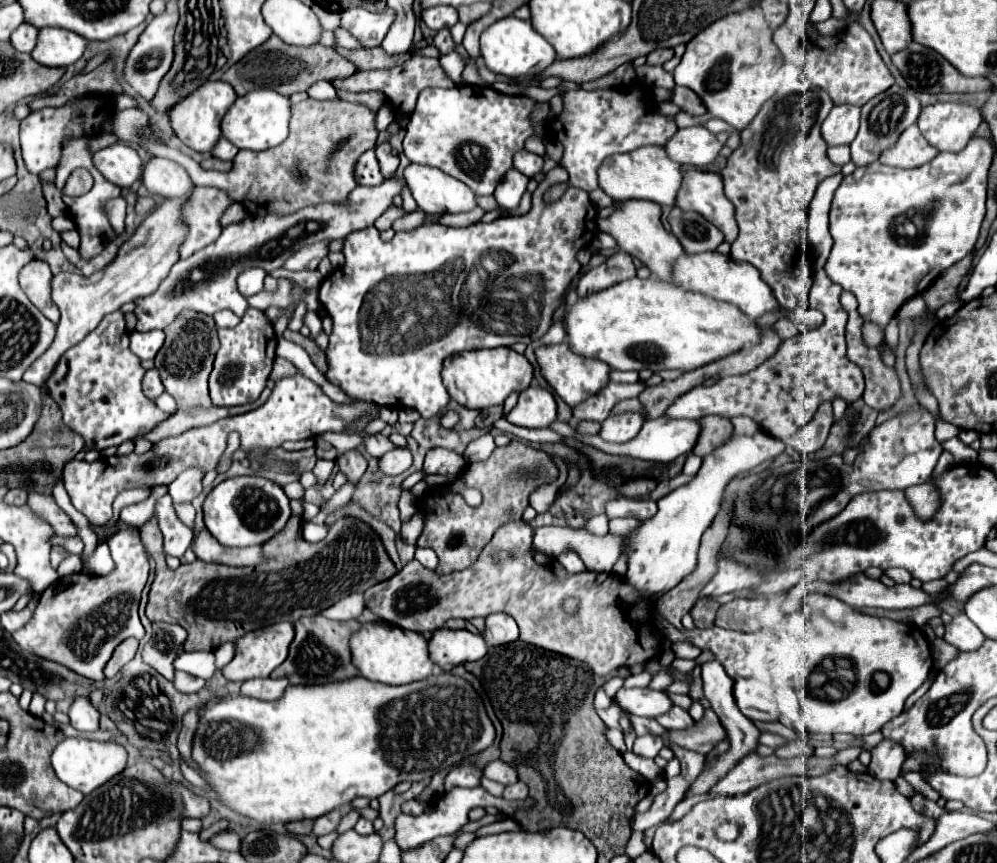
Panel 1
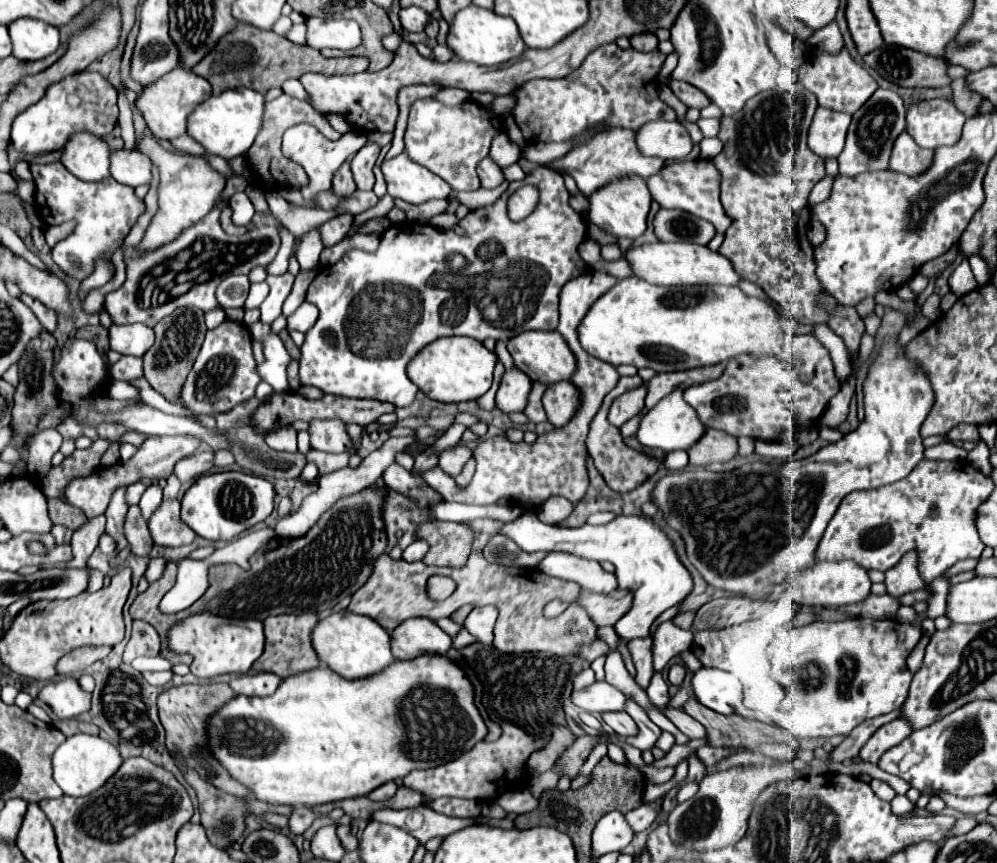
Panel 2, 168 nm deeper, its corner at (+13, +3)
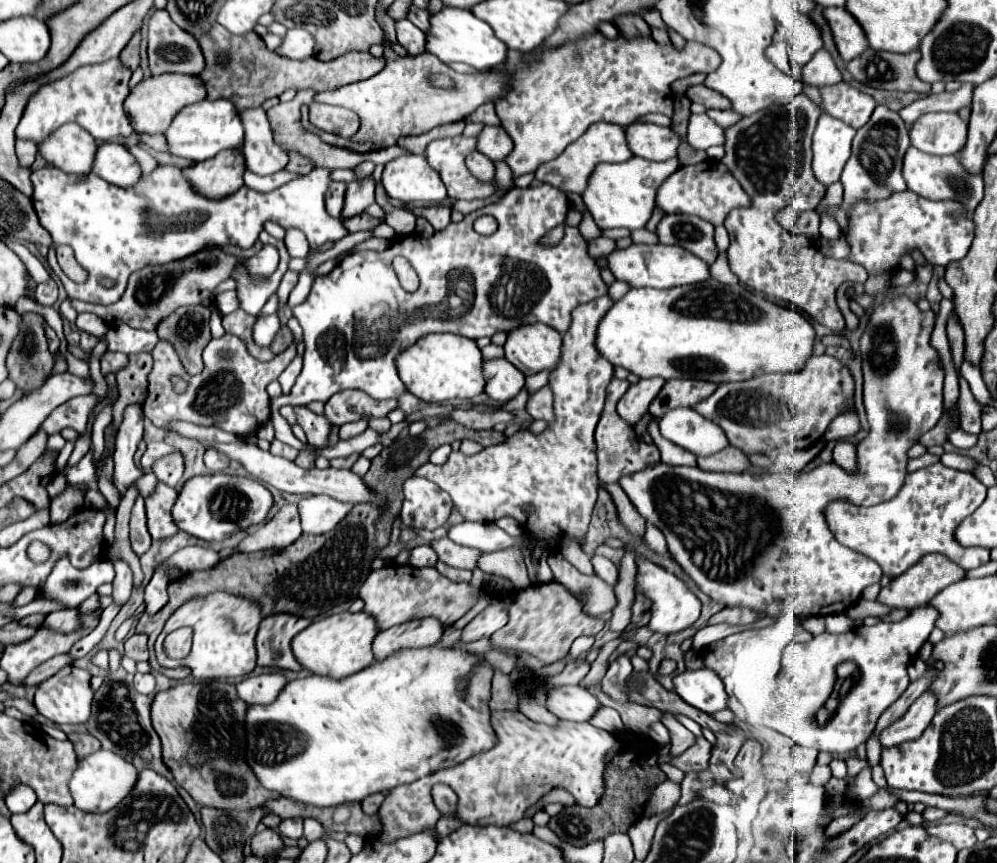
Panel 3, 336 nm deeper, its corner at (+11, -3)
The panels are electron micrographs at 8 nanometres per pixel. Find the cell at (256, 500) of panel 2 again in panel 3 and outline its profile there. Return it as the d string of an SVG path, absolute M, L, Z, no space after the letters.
M209 474L195 476L185 482L183 490L177 496L177 502L173 504L171 514L175 524L183 532L207 542L219 542L237 532L243 532L253 524L263 524L271 506L273 496L261 482L229 474Z

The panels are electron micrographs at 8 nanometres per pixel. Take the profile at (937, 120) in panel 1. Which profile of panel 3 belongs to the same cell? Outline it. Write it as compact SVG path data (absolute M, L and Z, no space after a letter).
M927 112L909 128L911 144L925 154L957 154L965 146L967 122L959 114Z

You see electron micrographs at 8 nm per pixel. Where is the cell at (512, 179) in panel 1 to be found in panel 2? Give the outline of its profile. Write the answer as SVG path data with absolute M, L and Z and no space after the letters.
M489 156L483 158L477 164L477 174L479 174L479 180L481 180L483 188L495 188L495 186L499 186L505 180L501 168Z

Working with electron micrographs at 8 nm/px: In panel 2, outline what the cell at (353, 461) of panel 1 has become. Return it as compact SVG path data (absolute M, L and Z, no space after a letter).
M311 420L309 422L311 446L315 450L339 454L351 446L345 424L341 420Z

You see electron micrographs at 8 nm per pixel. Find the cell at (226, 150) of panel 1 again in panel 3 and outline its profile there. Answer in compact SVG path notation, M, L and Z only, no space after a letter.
M141 136L141 140L159 152L169 152L169 144L165 136Z

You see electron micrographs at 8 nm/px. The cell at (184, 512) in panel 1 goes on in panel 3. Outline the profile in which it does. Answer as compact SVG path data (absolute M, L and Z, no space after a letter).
M181 454L165 456L165 458L157 460L155 466L153 466L155 476L157 476L163 484L167 484L167 486L171 486L171 488L177 488L179 480L181 480L181 476L183 476L183 470L185 470L185 466L183 466L183 456L181 456Z

